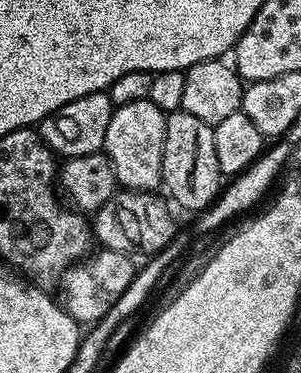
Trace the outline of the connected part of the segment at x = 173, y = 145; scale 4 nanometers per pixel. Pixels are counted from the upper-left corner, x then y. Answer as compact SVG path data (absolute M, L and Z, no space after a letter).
M181 110L169 113L162 155L162 184L170 191L171 198L191 214L198 214L218 199L224 184L222 180L224 176L218 171L213 127Z

